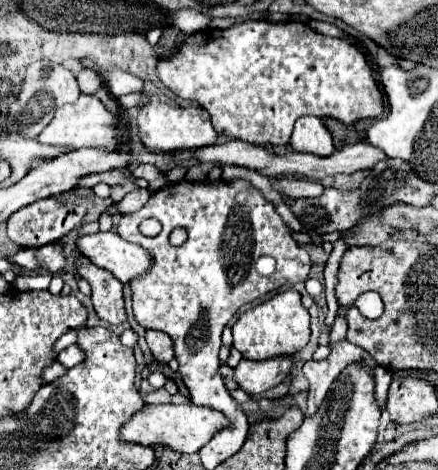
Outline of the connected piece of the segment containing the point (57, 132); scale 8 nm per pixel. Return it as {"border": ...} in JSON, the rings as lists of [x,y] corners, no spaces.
{"border":[[[81,95],[77,103],[73,105],[63,105],[55,111],[53,121],[41,131],[37,141],[41,145],[53,145],[53,147],[69,147],[71,151],[77,149],[87,149],[87,147],[101,147],[101,149],[115,149],[119,143],[119,133],[117,133],[117,117],[113,117],[103,103],[93,97],[93,95]]]}

